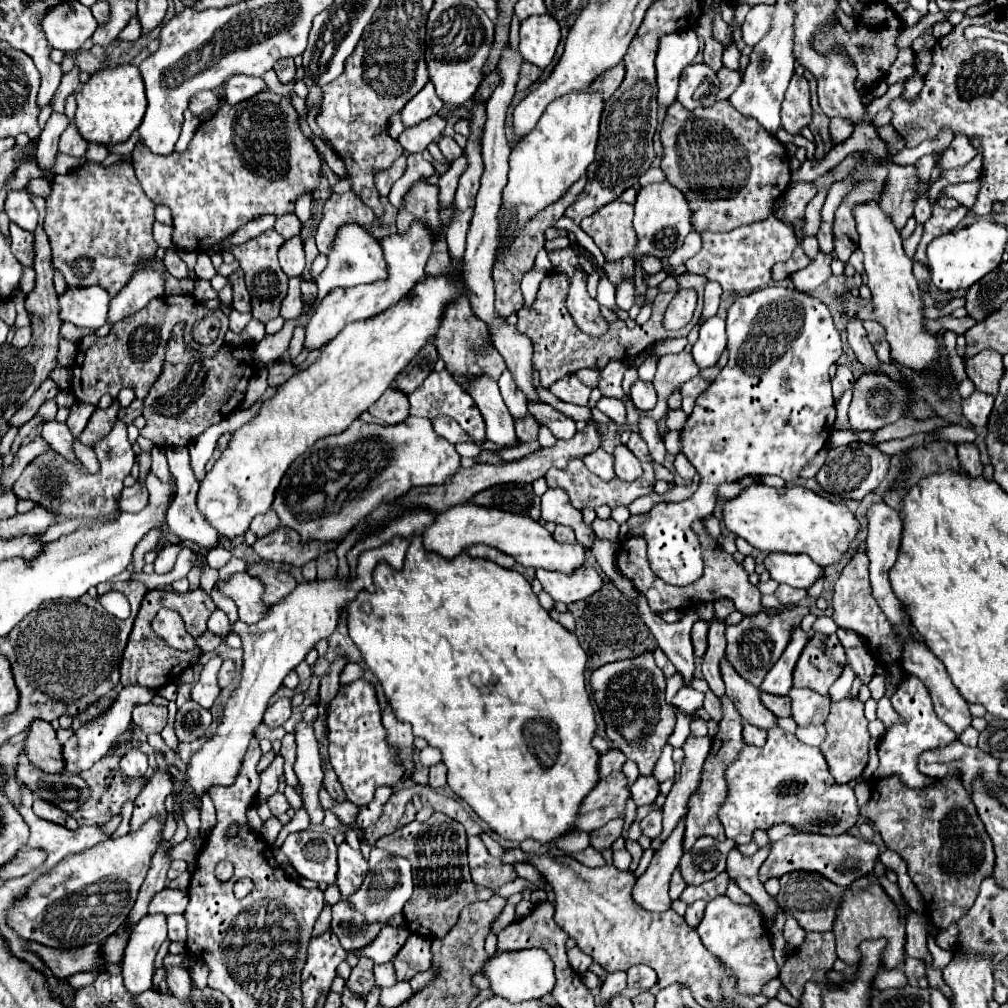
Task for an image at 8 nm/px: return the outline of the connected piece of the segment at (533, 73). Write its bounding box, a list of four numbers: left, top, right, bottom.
[516,61,540,91]

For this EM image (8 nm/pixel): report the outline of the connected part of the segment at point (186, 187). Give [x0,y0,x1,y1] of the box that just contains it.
[132,89,320,251]

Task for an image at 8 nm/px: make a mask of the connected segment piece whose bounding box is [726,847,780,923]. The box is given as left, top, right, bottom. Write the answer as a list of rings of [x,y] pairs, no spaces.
[[[734,847],[728,853],[728,875],[738,883],[738,887],[752,897],[752,901],[764,911],[764,919],[774,923],[776,915],[780,913],[780,907],[776,905],[776,899],[766,893],[764,885],[758,879],[758,867],[768,857],[768,847],[758,849],[752,857],[742,857],[740,851]]]

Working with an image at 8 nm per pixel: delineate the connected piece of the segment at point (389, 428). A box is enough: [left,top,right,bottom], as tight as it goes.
[272,415,460,543]

